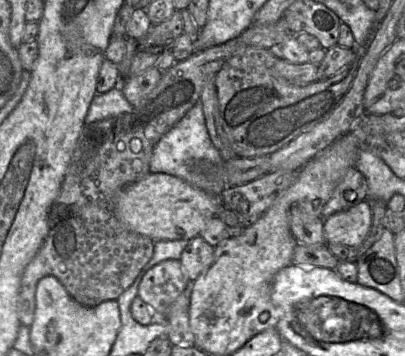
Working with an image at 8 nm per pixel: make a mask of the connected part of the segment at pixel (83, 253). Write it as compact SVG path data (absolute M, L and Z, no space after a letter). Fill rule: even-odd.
M283 16L273 24L252 24L234 39L200 52L194 52L186 60L176 62L163 72L156 88L140 106L134 107L132 112L85 124L73 151L59 194L49 210L46 237L36 255L25 267L21 277L17 310L22 325L30 327L33 323L37 284L45 276L55 276L76 302L87 307L95 307L103 301L117 300L133 284L142 268L153 256L154 241L127 229L119 221L115 215L118 196L127 186L150 173L150 160L156 144L200 100L204 87L215 78L231 57L249 48L277 47L291 35L294 34L289 31Z

